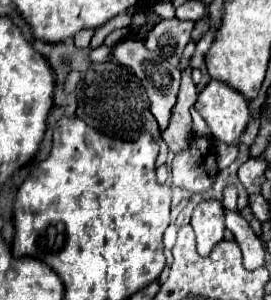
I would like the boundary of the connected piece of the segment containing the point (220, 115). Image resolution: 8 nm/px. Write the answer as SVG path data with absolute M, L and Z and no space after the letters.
M211 80L199 94L195 108L207 122L215 140L237 144L249 122L247 104L249 102L237 90Z

